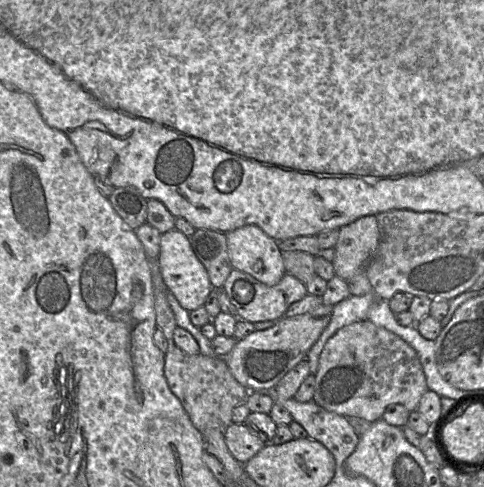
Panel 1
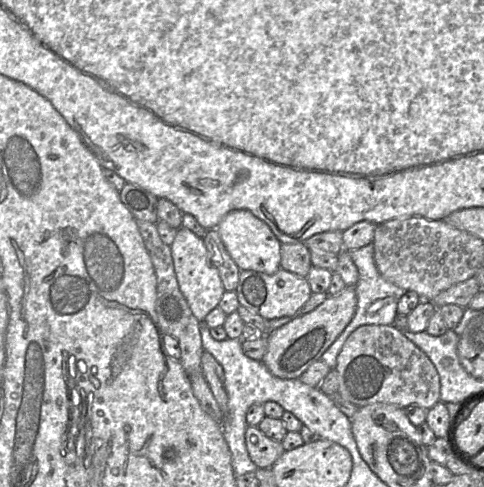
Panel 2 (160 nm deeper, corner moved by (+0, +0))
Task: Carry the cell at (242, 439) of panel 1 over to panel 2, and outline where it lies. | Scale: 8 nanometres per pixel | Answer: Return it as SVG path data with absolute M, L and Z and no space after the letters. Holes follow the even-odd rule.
M248 425L245 444L251 460L258 468L271 468L285 452L281 442L268 438L258 426Z

